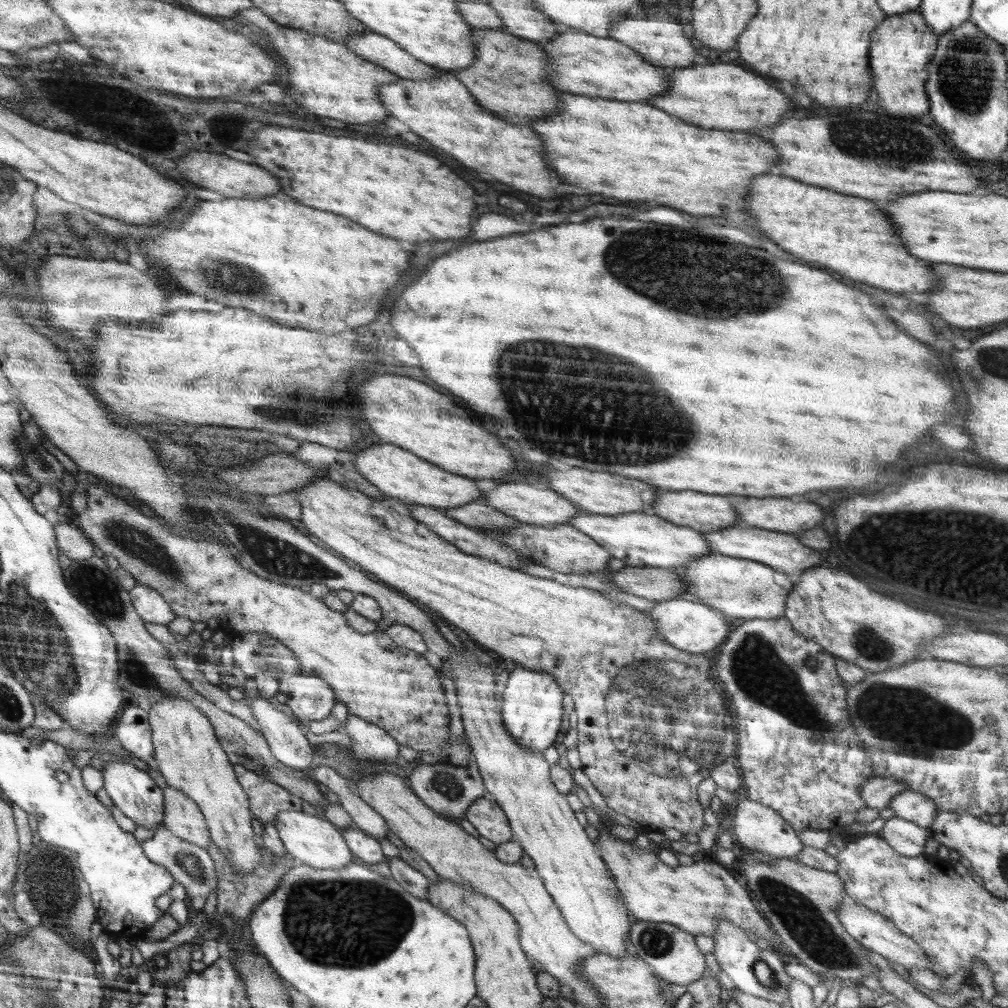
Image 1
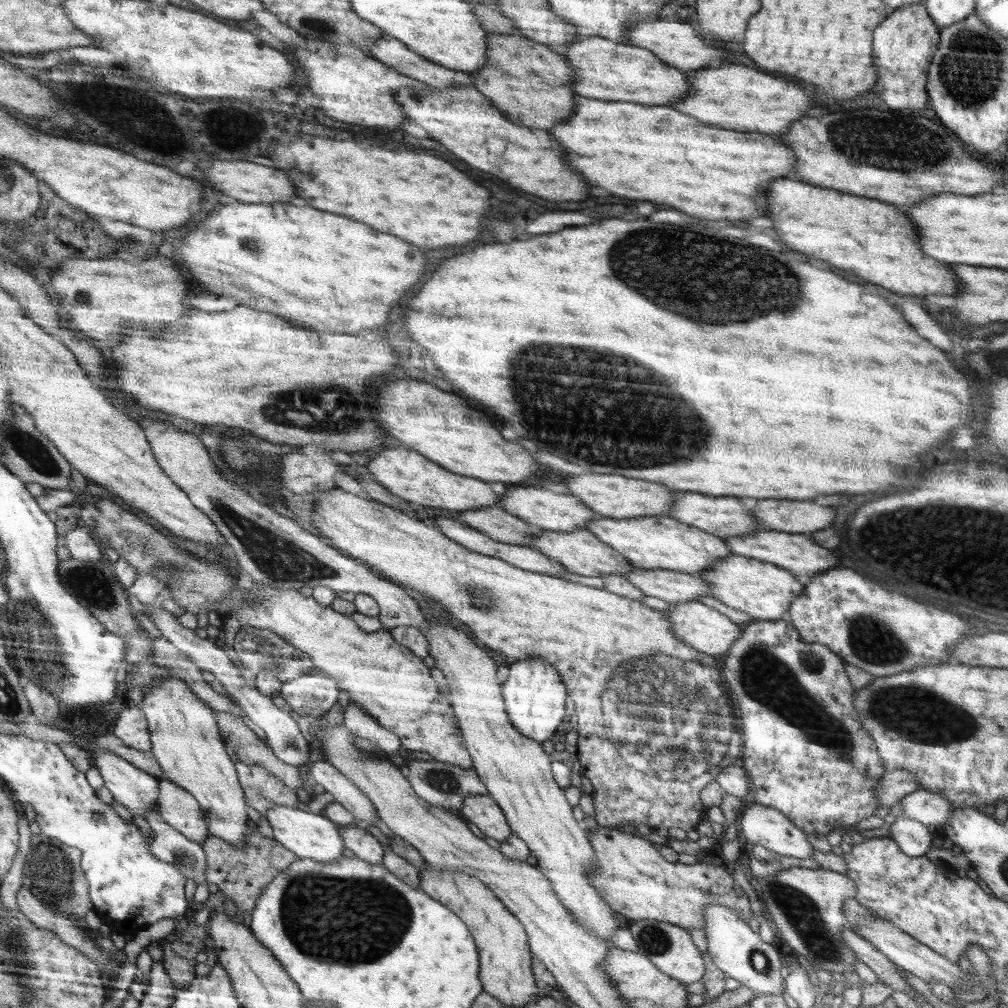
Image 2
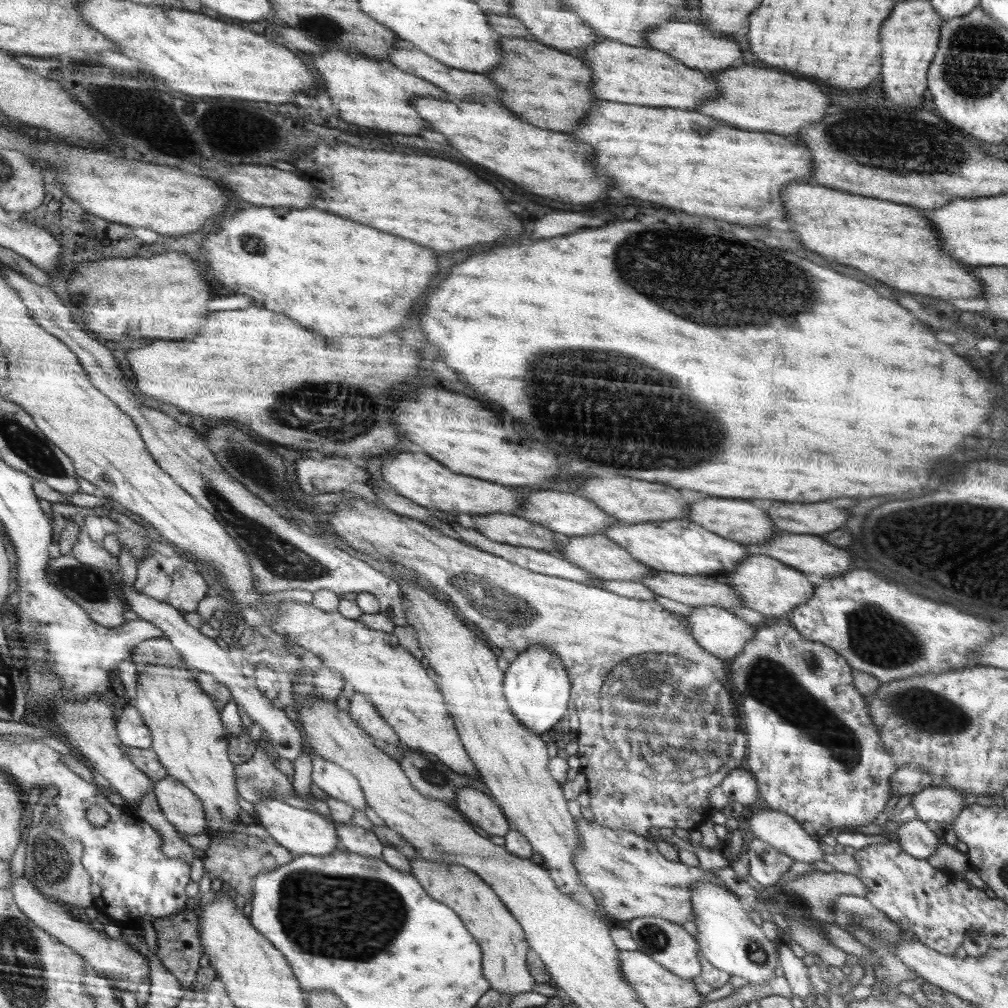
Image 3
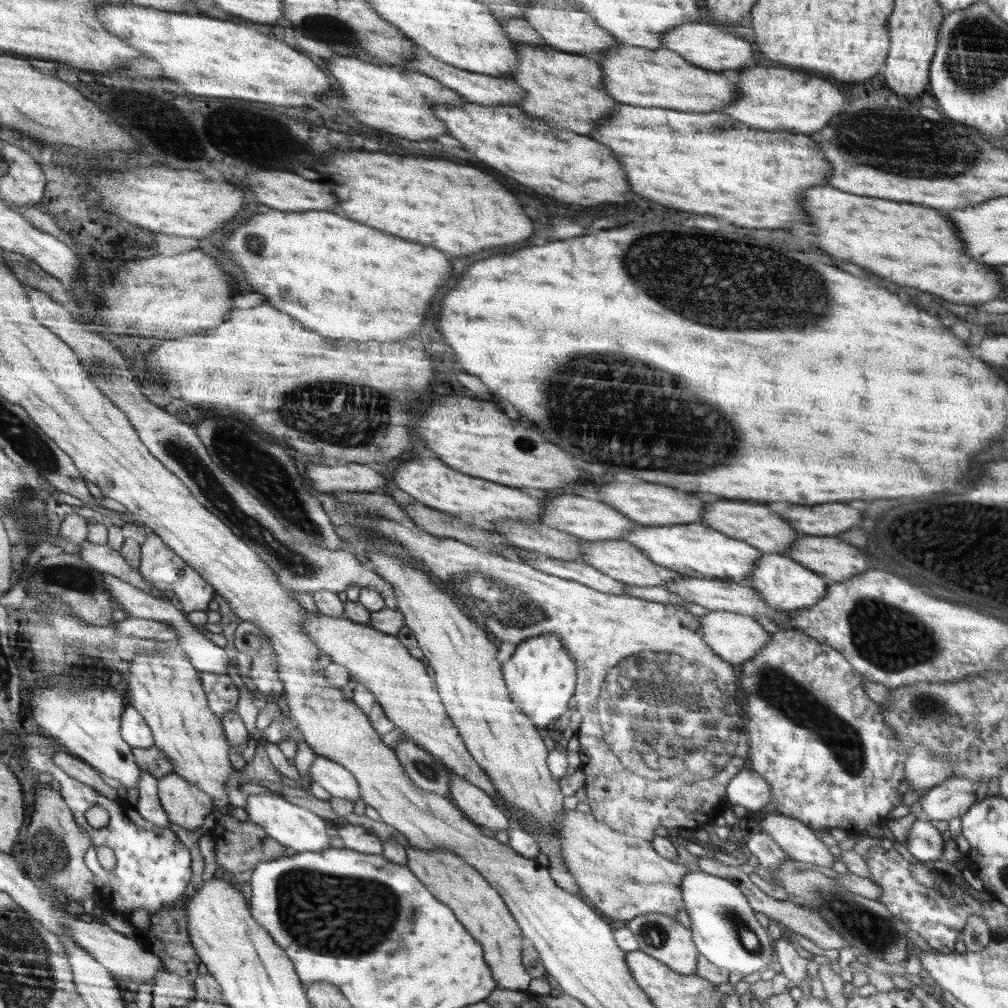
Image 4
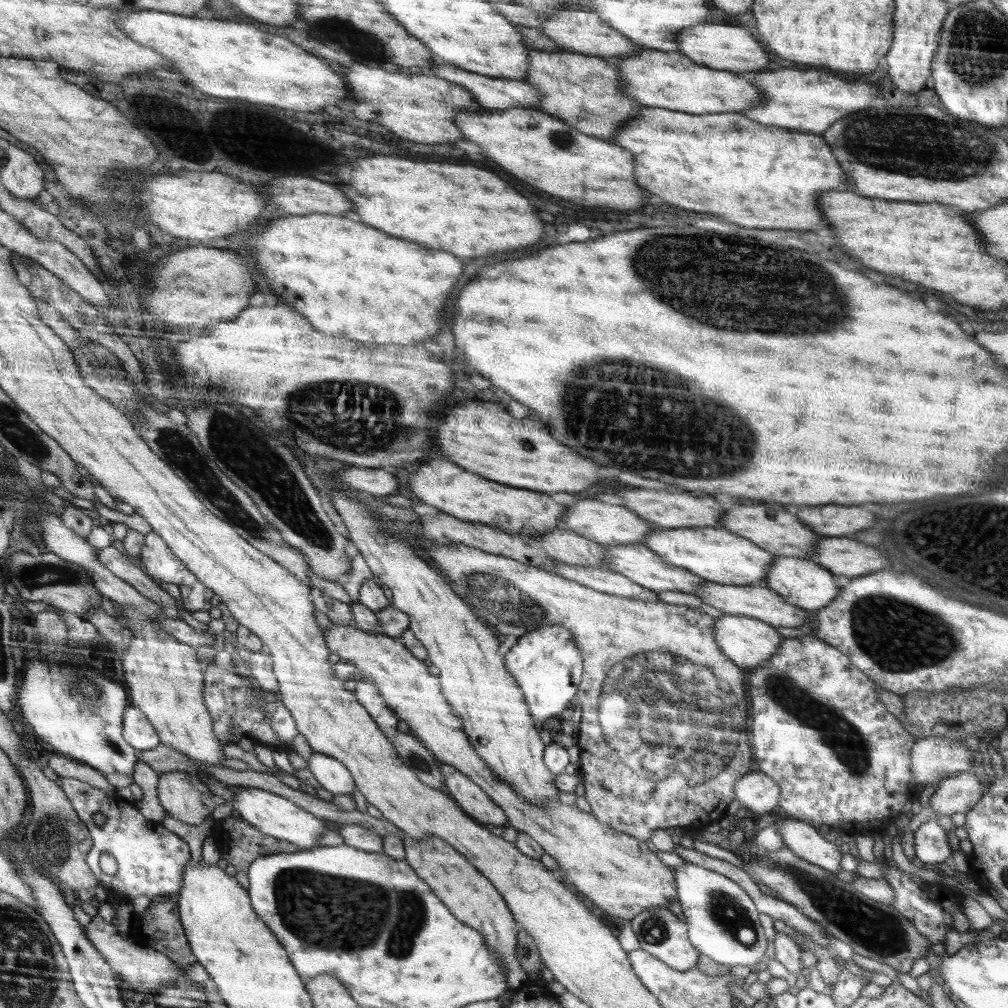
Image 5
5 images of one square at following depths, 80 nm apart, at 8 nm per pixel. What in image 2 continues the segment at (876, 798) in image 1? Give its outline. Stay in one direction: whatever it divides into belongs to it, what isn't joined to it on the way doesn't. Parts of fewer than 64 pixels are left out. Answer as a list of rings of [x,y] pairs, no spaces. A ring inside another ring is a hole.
[[[904,769],[885,773],[875,786],[875,797],[879,806],[892,807],[907,794],[920,789],[921,786],[917,780],[918,778]]]

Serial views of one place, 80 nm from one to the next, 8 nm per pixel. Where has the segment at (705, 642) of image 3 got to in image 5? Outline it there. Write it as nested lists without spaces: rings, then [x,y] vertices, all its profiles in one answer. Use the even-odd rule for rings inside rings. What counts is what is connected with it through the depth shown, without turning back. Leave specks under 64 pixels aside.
[[[727,613],[715,620],[715,638],[728,660],[740,665],[740,668],[758,668],[762,663],[770,661],[783,645],[783,636],[766,622]]]

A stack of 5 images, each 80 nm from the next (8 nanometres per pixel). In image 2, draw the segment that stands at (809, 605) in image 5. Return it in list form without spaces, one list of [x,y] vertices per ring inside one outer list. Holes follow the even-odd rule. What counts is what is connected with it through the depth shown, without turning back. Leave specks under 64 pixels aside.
[[[732,554],[707,566],[697,576],[712,586],[709,596],[720,600],[731,609],[746,613],[754,620],[776,621],[785,618],[793,602],[804,593],[805,586],[789,570],[774,563]]]

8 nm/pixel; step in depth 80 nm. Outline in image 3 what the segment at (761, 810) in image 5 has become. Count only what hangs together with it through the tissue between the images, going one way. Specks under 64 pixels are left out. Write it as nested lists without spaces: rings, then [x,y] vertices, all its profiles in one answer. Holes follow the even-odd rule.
[[[745,767],[729,772],[720,786],[730,802],[734,801],[748,809],[759,799],[759,781]]]

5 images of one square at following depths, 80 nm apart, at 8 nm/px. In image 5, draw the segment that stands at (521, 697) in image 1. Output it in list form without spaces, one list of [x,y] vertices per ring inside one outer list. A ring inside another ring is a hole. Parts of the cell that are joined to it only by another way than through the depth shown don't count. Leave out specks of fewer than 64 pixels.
[[[544,626],[536,632],[524,634],[504,659],[508,674],[519,684],[532,716],[540,722],[569,708],[570,700],[582,685],[583,655],[564,626]]]

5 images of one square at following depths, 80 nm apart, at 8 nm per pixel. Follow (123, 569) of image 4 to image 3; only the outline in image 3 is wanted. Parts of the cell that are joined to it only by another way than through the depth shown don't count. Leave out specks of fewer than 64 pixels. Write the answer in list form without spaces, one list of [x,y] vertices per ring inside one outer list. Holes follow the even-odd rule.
[[[83,530],[79,532],[78,540],[71,553],[83,563],[120,574],[119,558],[108,552],[102,545],[94,542]]]

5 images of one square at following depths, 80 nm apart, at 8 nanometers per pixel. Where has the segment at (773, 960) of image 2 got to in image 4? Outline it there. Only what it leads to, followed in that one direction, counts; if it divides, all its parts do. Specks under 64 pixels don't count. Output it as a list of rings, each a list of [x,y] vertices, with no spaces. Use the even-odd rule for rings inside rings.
[[[690,871],[682,880],[683,909],[691,922],[693,943],[700,955],[728,972],[762,972],[774,960],[772,942],[758,924],[754,909],[733,882],[707,872]]]

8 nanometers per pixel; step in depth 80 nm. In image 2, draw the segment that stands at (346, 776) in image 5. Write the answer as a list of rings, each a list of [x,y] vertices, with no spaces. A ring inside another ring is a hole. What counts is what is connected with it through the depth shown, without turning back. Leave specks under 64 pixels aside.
[[[318,760],[309,764],[309,778],[312,782],[324,787],[325,792],[332,794],[334,800],[349,810],[356,821],[364,820],[376,827],[377,812],[370,799],[336,767],[327,761]]]

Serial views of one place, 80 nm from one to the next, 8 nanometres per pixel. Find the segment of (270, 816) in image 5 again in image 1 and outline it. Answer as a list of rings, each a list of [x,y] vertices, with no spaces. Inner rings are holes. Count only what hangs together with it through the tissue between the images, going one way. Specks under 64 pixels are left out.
[[[280,811],[273,825],[278,830],[284,848],[294,856],[297,862],[319,869],[342,869],[352,862],[353,852],[344,840],[343,830],[322,815],[314,816],[304,811]]]

